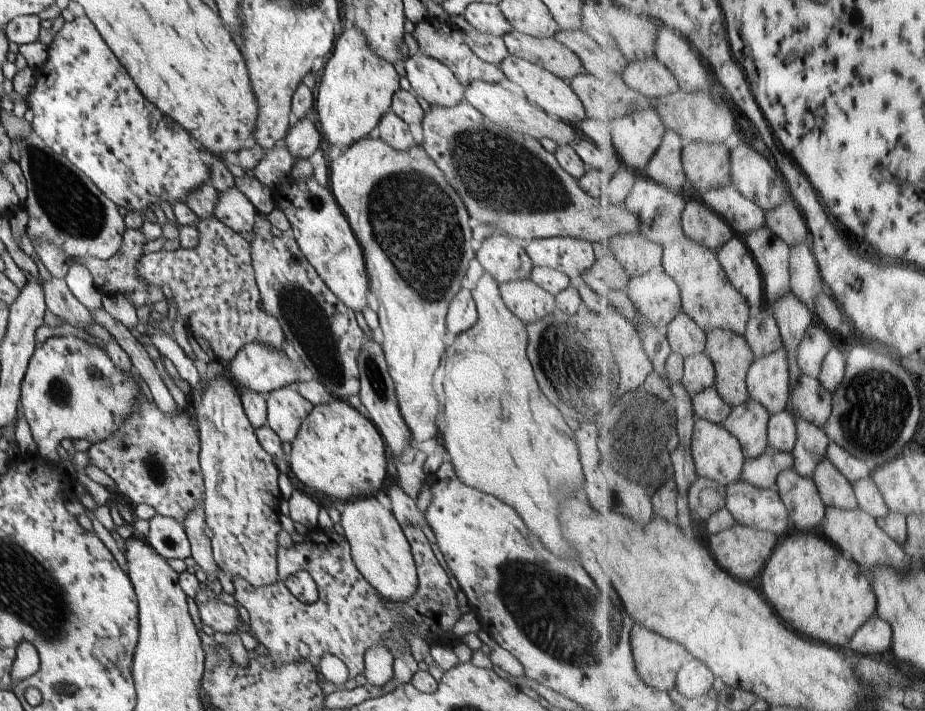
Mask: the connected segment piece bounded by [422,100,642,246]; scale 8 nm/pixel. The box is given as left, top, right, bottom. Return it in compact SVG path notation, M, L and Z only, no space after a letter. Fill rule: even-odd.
M468 101L455 107L431 107L423 116L422 148L442 170L444 178L462 198L468 218L473 224L496 226L508 236L520 239L548 237L572 237L589 241L593 246L612 240L622 234L642 231L640 218L625 205L613 204L607 197L596 199L579 187L579 180L562 169L554 154L546 152L536 138L524 132L507 129L494 124Z

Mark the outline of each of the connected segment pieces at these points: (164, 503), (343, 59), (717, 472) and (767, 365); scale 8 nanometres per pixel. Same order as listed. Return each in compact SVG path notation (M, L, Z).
M140 398L140 404L132 410L132 414L106 438L106 440L88 446L89 464L105 471L114 480L115 490L135 508L139 504L147 504L156 510L156 514L170 517L184 526L184 518L188 512L198 508L204 500L204 476L200 467L201 450L200 434L194 428L190 418L181 410L176 414L164 414L154 403Z
M356 26L344 29L339 37L326 68L319 68L322 80L317 84L316 96L322 134L337 153L368 137L391 109L392 98L400 90L400 76L394 66L370 50L364 34Z
M700 419L697 424L693 448L699 475L728 486L741 481L749 459L746 457L745 447L740 438L732 434L724 423L717 424L712 420Z
M788 348L758 358L752 366L748 383L753 401L768 406L773 416L789 410L793 383Z

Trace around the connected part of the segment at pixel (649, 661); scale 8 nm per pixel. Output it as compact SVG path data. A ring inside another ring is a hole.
M640 624L634 630L634 652L644 680L662 691L677 689L682 668L695 656L676 640Z

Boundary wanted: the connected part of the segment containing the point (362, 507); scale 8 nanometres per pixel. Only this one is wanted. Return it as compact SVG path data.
M376 497L348 500L342 510L340 525L350 542L351 554L356 569L362 577L382 596L404 608L418 590L416 566L404 532L390 510L386 510Z

